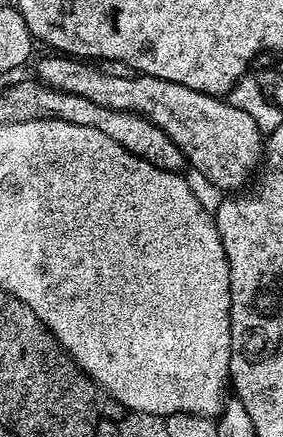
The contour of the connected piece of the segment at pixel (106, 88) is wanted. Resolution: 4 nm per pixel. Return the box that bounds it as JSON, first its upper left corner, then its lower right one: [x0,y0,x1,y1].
[35,54,266,193]

